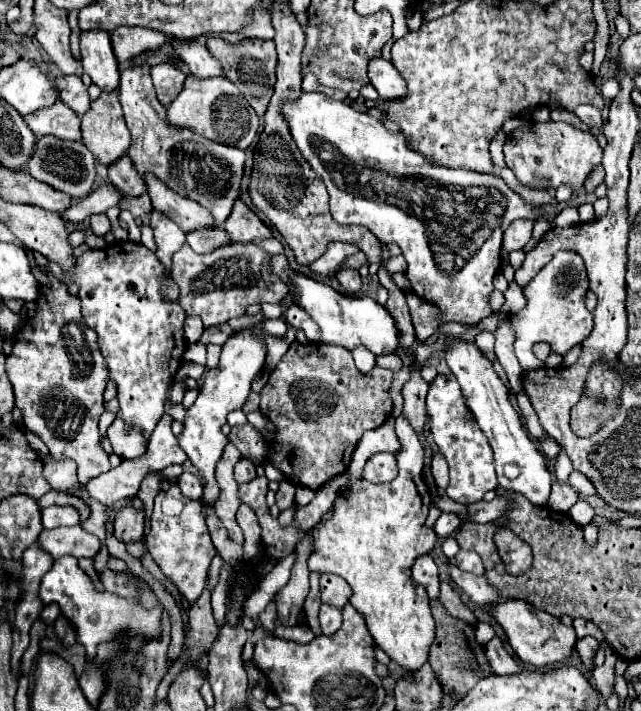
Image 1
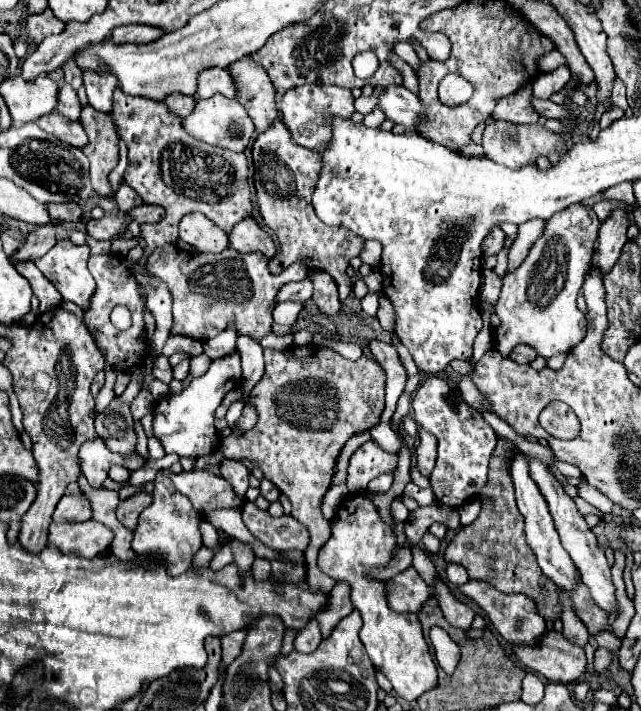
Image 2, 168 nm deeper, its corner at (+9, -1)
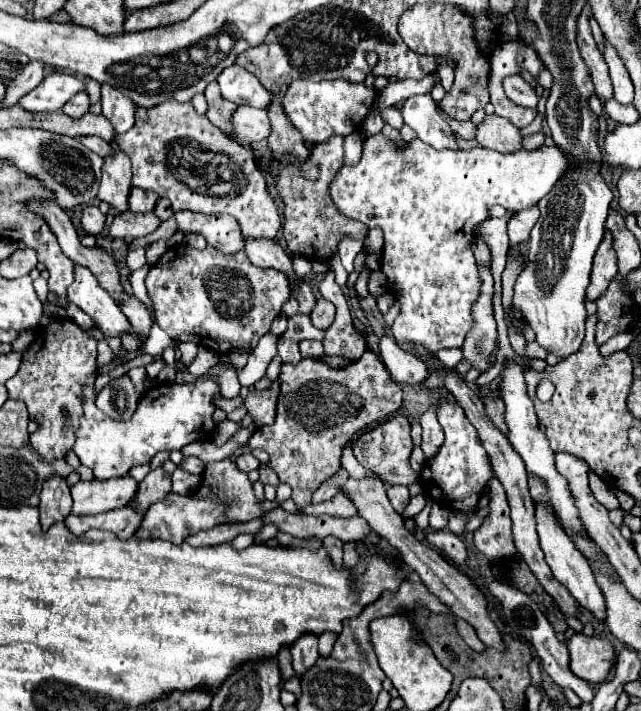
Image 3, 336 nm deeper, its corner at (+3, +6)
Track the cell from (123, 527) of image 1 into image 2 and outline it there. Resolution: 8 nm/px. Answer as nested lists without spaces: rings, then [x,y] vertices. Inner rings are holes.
[[[136,493],[128,499],[124,499],[118,509],[116,509],[116,517],[118,521],[126,527],[126,529],[134,529],[140,517],[140,511],[146,509],[146,505],[152,503],[152,495],[150,493]]]

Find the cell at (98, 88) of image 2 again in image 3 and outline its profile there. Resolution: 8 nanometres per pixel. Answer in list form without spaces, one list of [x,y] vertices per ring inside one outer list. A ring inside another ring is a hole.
[[[102,84],[100,104],[102,104],[102,114],[112,122],[116,134],[124,134],[132,128],[136,106],[132,104],[132,100],[128,100],[128,96],[118,92],[110,84]]]

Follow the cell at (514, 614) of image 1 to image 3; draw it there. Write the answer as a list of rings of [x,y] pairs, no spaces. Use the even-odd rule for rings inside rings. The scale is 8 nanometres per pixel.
[[[574,634],[566,646],[570,652],[570,668],[574,676],[584,678],[590,684],[606,680],[606,674],[616,658],[614,646],[608,640]]]

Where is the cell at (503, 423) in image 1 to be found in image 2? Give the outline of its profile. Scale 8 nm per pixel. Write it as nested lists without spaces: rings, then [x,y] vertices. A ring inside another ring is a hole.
[[[522,453],[514,455],[514,463],[510,465],[510,475],[514,479],[514,489],[516,489],[516,503],[520,513],[526,517],[524,519],[524,535],[526,535],[526,543],[528,547],[534,551],[538,567],[542,569],[542,573],[554,581],[560,589],[564,591],[574,591],[580,585],[576,567],[572,563],[572,559],[568,557],[566,549],[562,547],[558,533],[554,529],[554,523],[550,519],[550,511],[546,507],[546,499],[542,499],[542,493],[538,491],[538,487],[534,487],[534,481],[530,479],[530,473],[526,471],[526,459],[522,459]]]

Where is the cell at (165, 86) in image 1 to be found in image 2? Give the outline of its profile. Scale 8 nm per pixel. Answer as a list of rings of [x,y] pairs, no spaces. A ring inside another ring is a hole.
[[[172,95],[166,97],[166,105],[170,107],[170,111],[174,111],[178,117],[188,117],[194,111],[196,99],[194,97],[186,97],[186,95]]]

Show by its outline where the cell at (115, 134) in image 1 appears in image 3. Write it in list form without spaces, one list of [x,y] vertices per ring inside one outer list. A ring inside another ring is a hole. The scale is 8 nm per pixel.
[[[110,140],[114,154],[104,160],[102,168],[102,182],[98,200],[108,202],[118,212],[128,210],[128,194],[130,194],[130,180],[132,180],[132,166],[128,160],[128,154],[120,152],[120,146],[116,140]]]

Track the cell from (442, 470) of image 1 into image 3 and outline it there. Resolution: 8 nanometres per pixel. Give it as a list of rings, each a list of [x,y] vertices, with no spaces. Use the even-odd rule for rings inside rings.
[[[428,410],[420,418],[420,426],[422,426],[422,452],[426,458],[434,458],[440,446],[444,444],[444,430],[436,420],[434,410]]]

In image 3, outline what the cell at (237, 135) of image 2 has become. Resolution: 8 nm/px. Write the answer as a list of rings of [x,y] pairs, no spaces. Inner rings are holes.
[[[238,106],[236,112],[230,116],[232,126],[232,138],[236,142],[260,142],[270,134],[270,122],[266,116],[266,110],[252,108],[252,106]]]

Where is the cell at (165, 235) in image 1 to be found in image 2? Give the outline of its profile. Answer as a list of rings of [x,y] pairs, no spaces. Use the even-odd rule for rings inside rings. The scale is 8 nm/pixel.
[[[122,89],[114,91],[112,119],[118,135],[128,145],[128,167],[124,171],[124,181],[144,199],[144,203],[162,205],[166,209],[166,217],[162,219],[162,223],[142,225],[142,237],[148,247],[144,251],[144,259],[140,263],[134,263],[134,273],[138,281],[144,283],[148,307],[156,317],[156,333],[152,343],[158,353],[162,353],[164,343],[170,339],[170,293],[166,291],[166,287],[162,287],[162,283],[150,277],[150,273],[146,271],[146,259],[154,251],[154,247],[176,241],[176,227],[188,213],[204,213],[226,233],[230,233],[242,219],[252,217],[254,205],[248,187],[248,161],[244,153],[210,147],[208,143],[202,143],[188,135],[182,127],[182,119],[174,115],[166,107],[166,103],[130,97],[122,93]]]

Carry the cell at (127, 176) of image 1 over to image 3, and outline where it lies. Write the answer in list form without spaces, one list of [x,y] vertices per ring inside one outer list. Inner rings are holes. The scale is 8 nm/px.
[[[132,186],[128,204],[130,204],[130,210],[132,212],[150,212],[150,210],[154,210],[156,200],[158,200],[156,198],[156,192],[148,192],[148,190],[142,190],[142,188]]]

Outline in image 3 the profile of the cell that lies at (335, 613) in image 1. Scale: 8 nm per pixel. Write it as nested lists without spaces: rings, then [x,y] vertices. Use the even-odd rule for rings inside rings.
[[[300,636],[300,640],[296,640],[290,648],[292,652],[292,660],[294,660],[294,670],[296,676],[302,676],[316,660],[318,660],[318,636]]]

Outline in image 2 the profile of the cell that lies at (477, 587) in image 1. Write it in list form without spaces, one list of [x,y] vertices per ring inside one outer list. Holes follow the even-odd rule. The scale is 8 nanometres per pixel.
[[[468,581],[468,583],[460,585],[460,591],[464,595],[468,595],[470,599],[474,599],[482,607],[482,611],[490,617],[496,631],[508,643],[524,645],[524,647],[536,647],[540,643],[542,635],[546,633],[544,619],[538,615],[534,601],[526,595],[506,595],[506,593],[500,593],[494,587],[490,587],[490,583],[482,583],[482,581]]]

